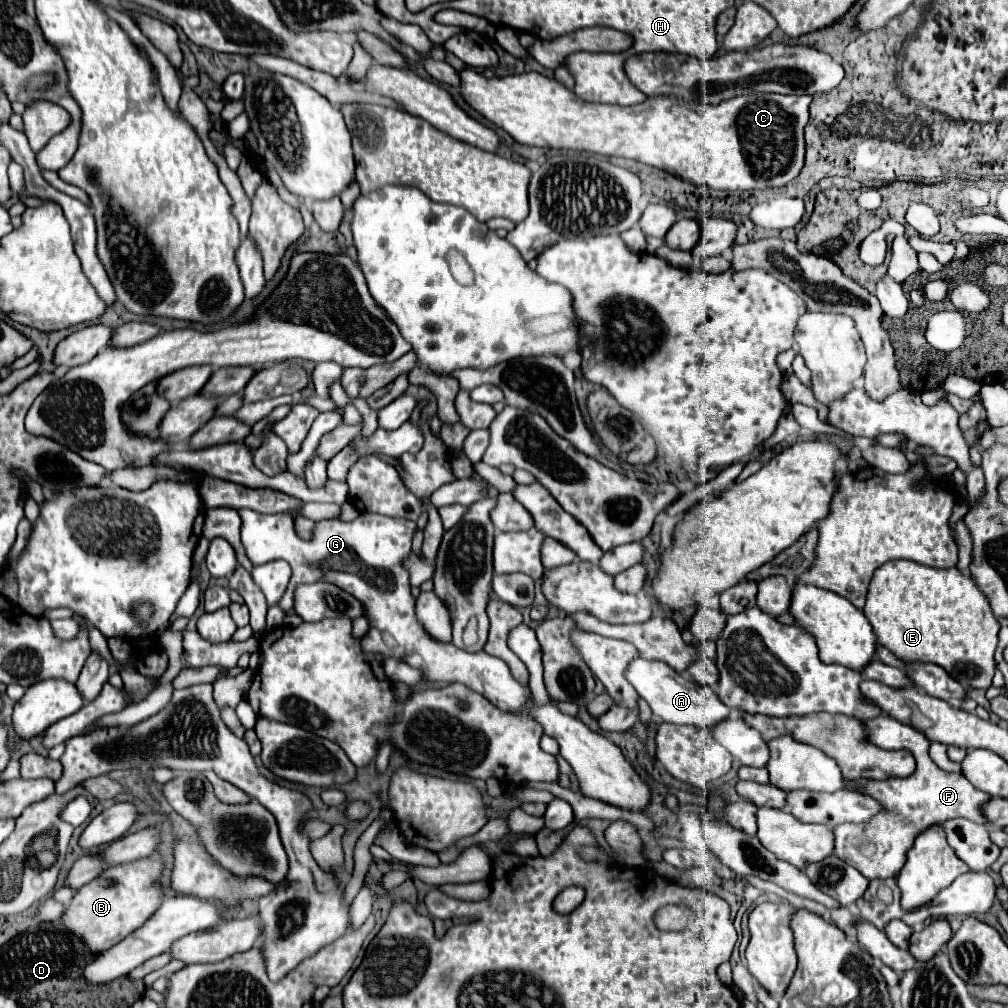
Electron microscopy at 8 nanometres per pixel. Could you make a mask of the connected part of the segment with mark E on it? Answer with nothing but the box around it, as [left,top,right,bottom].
[863,560,1001,688]

